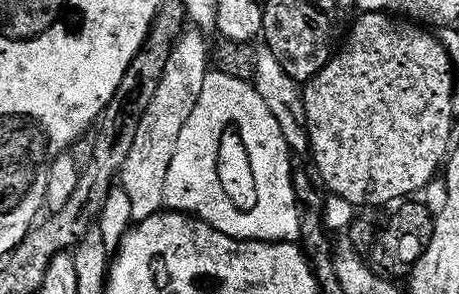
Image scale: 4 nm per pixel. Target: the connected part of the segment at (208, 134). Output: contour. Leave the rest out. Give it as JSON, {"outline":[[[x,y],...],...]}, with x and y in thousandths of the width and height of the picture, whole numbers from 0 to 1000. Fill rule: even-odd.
{"outline":[[[466,238],[442,276],[434,357],[425,357],[425,384],[407,398],[407,425],[399,425],[399,452],[390,452],[390,493],[381,493],[381,534],[373,544],[373,575],[364,575],[364,629],[355,629],[359,704],[438,745],[505,813],[647,827],[660,718],[638,639],[636,537],[617,439],[608,439],[608,412],[599,412],[590,371],[582,371],[582,344],[564,330],[558,293]]]}

